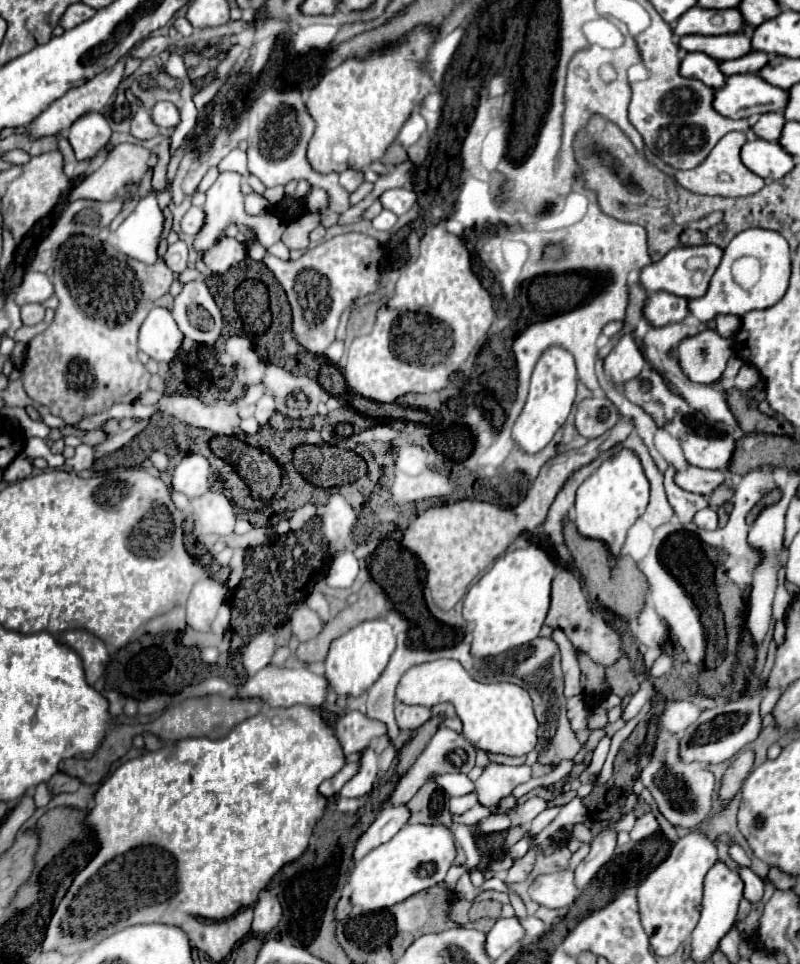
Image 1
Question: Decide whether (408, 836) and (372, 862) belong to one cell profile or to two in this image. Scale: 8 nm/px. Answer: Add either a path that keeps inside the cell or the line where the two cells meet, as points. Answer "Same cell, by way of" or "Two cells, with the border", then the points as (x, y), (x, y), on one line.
Same cell, by way of (391, 853)

